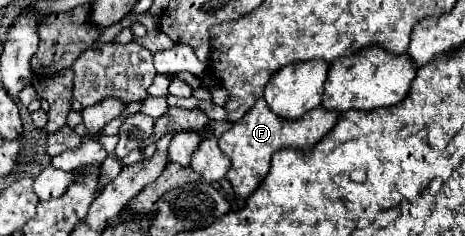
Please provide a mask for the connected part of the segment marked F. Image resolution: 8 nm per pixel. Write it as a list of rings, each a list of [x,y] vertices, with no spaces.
[[[259,98],[249,114],[245,114],[239,122],[235,122],[229,130],[225,130],[219,136],[219,148],[231,160],[227,180],[231,182],[235,196],[239,196],[241,200],[247,200],[257,190],[261,180],[267,176],[271,166],[271,156],[277,150],[293,148],[299,152],[311,152],[315,144],[333,130],[337,118],[339,118],[337,112],[327,112],[325,108],[319,106],[307,116],[303,116],[301,120],[283,120],[269,110],[263,98]]]

